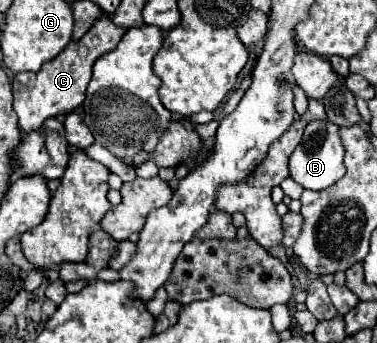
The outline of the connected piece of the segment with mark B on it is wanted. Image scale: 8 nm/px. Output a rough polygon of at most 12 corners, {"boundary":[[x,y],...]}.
{"boundary":[[307,123],[291,177],[321,191],[345,175],[339,127]]}

